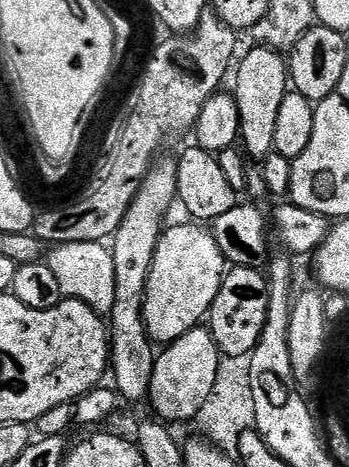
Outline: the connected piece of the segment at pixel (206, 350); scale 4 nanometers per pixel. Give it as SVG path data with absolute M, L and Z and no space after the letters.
M204 325L179 336L179 340L168 343L162 350L165 351L162 354L160 351L153 360L148 405L153 405L154 412L158 414L154 415L162 423L192 423L215 387L219 364L223 357L221 350Z

